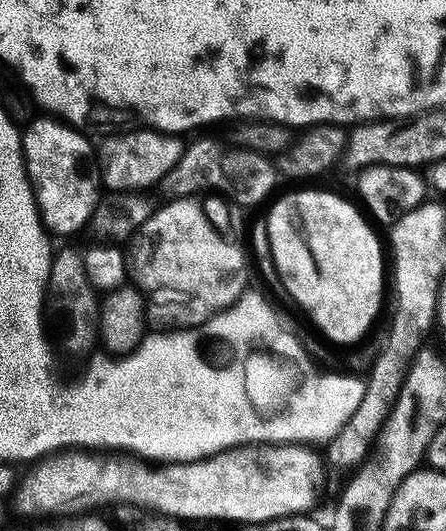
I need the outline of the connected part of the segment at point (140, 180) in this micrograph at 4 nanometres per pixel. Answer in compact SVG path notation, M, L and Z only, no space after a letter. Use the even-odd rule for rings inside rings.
M127 128L122 132L115 132L112 138L107 138L97 146L97 165L104 187L111 192L143 192L146 186L155 186L166 179L170 170L175 167L177 160L183 155L184 139L178 134L164 134L162 130L150 128Z

